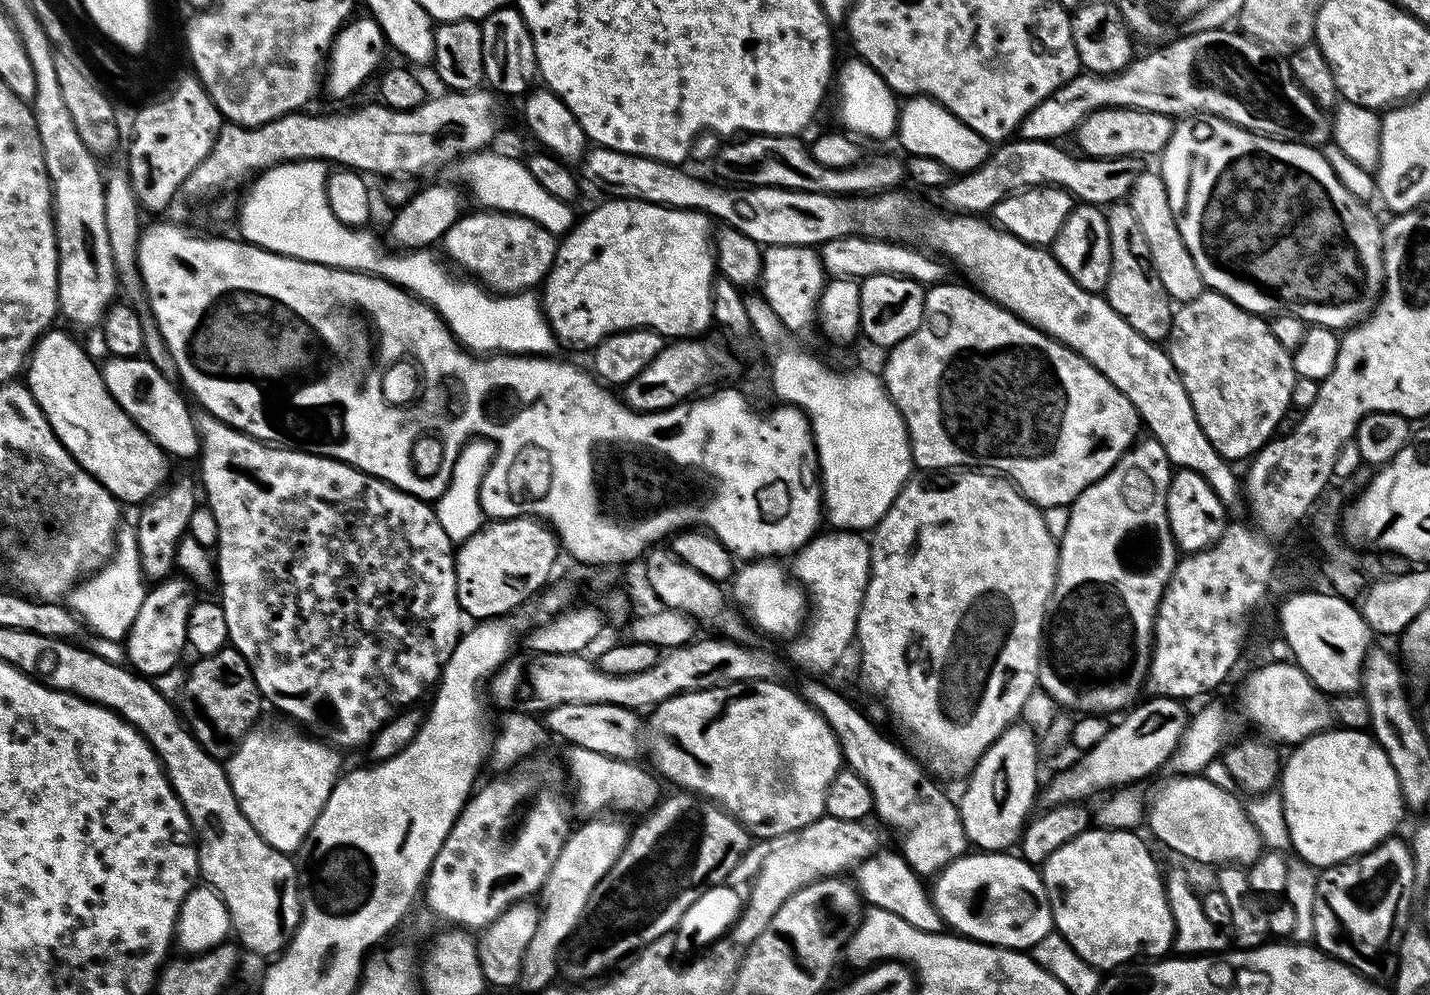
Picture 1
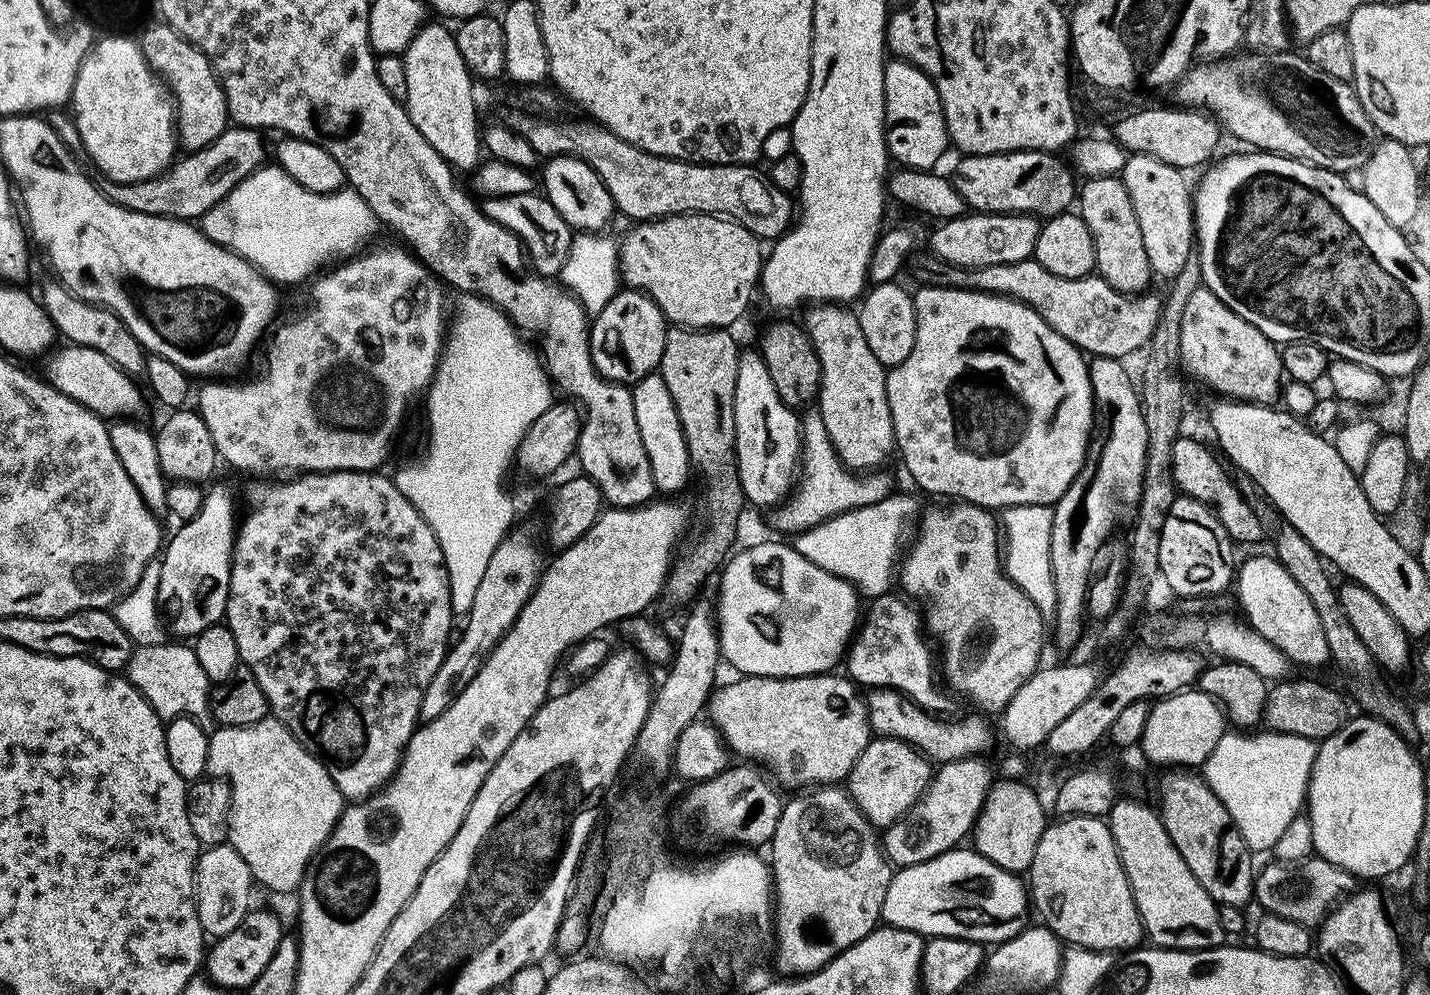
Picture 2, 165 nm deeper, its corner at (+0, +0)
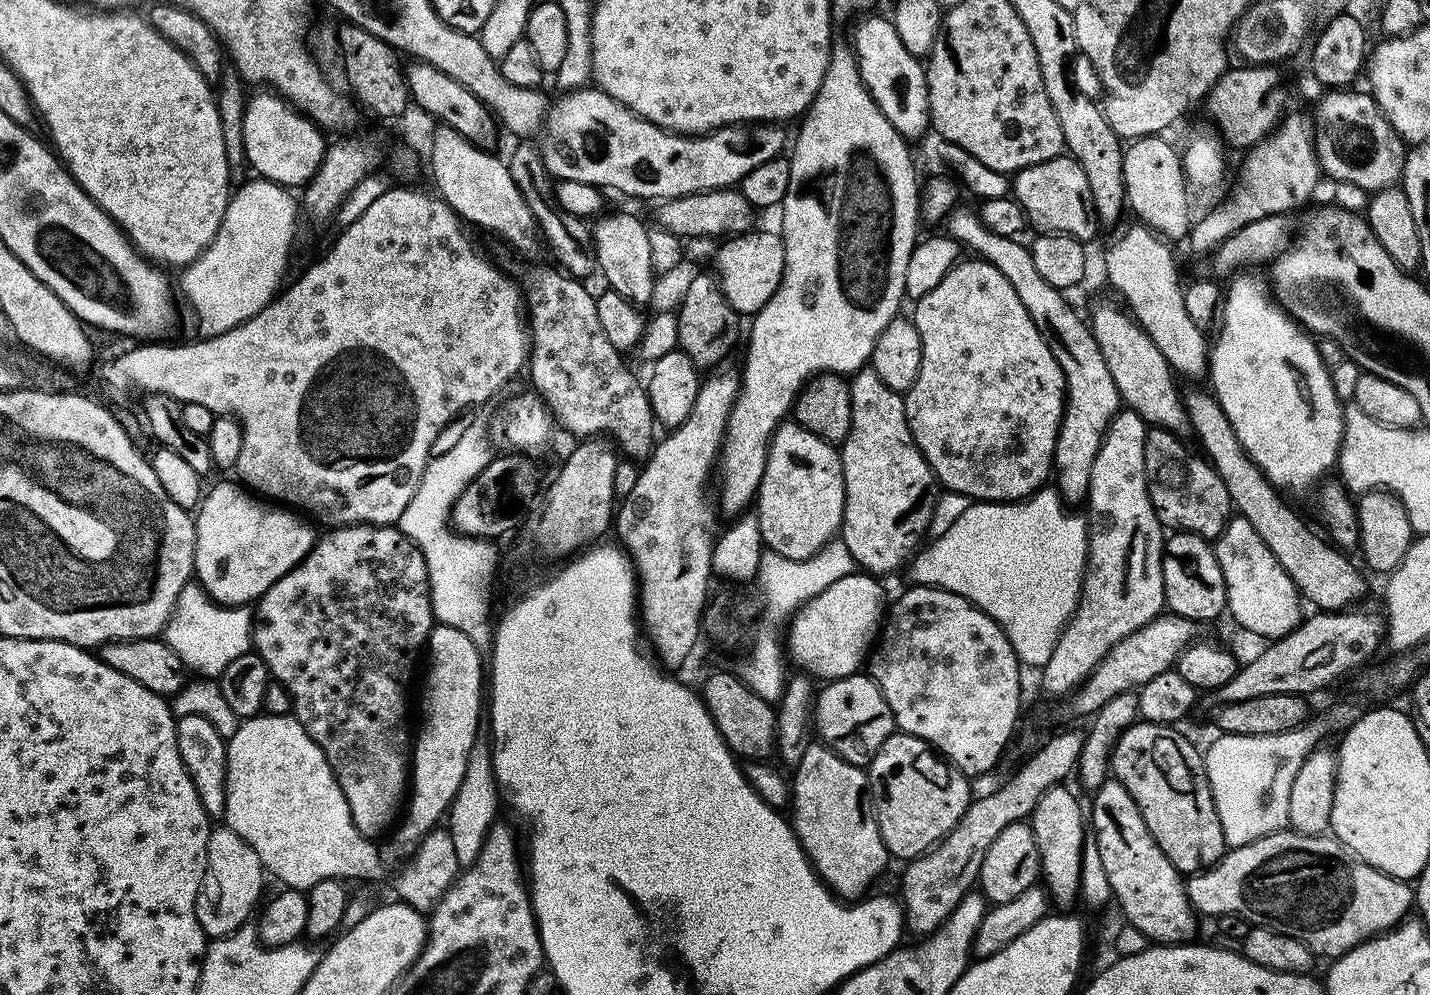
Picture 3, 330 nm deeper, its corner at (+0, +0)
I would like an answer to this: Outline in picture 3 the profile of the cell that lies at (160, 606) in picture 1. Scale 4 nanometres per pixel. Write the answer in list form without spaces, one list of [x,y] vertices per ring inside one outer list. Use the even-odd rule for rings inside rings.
[[[216,484],[209,492],[207,489],[194,516],[196,521],[195,579],[204,587],[204,593],[211,600],[226,608],[248,606],[259,601],[260,596],[266,594],[266,590],[270,590],[274,582],[278,582],[278,578],[282,578],[291,568],[302,563],[318,539],[318,532],[307,524],[309,521],[299,511],[288,506],[277,506],[253,494],[247,487],[236,484]]]

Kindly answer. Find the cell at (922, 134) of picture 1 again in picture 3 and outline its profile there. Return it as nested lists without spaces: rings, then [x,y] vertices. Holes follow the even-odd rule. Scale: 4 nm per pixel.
[[[887,15],[867,16],[860,18],[865,20],[855,21],[856,29],[852,32],[852,40],[850,39],[851,47],[856,53],[860,77],[867,86],[868,93],[874,98],[878,110],[886,114],[890,126],[894,126],[894,130],[898,130],[898,134],[905,140],[915,142],[930,128],[925,65],[914,54],[910,54],[906,46],[902,46],[902,38],[898,38],[898,30],[894,30]]]

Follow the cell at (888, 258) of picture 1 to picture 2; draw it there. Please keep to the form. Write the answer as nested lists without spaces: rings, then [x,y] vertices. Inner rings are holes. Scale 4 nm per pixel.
[[[933,255],[920,256],[910,264],[921,283],[933,287],[964,288],[1007,296],[1034,309],[1056,333],[1062,334],[1087,355],[1125,359],[1124,356],[1149,343],[1162,312],[1162,300],[1150,292],[1128,296],[1116,291],[1098,274],[1082,279],[1066,279],[1051,274],[1034,258],[1016,263],[980,268],[960,268]]]

